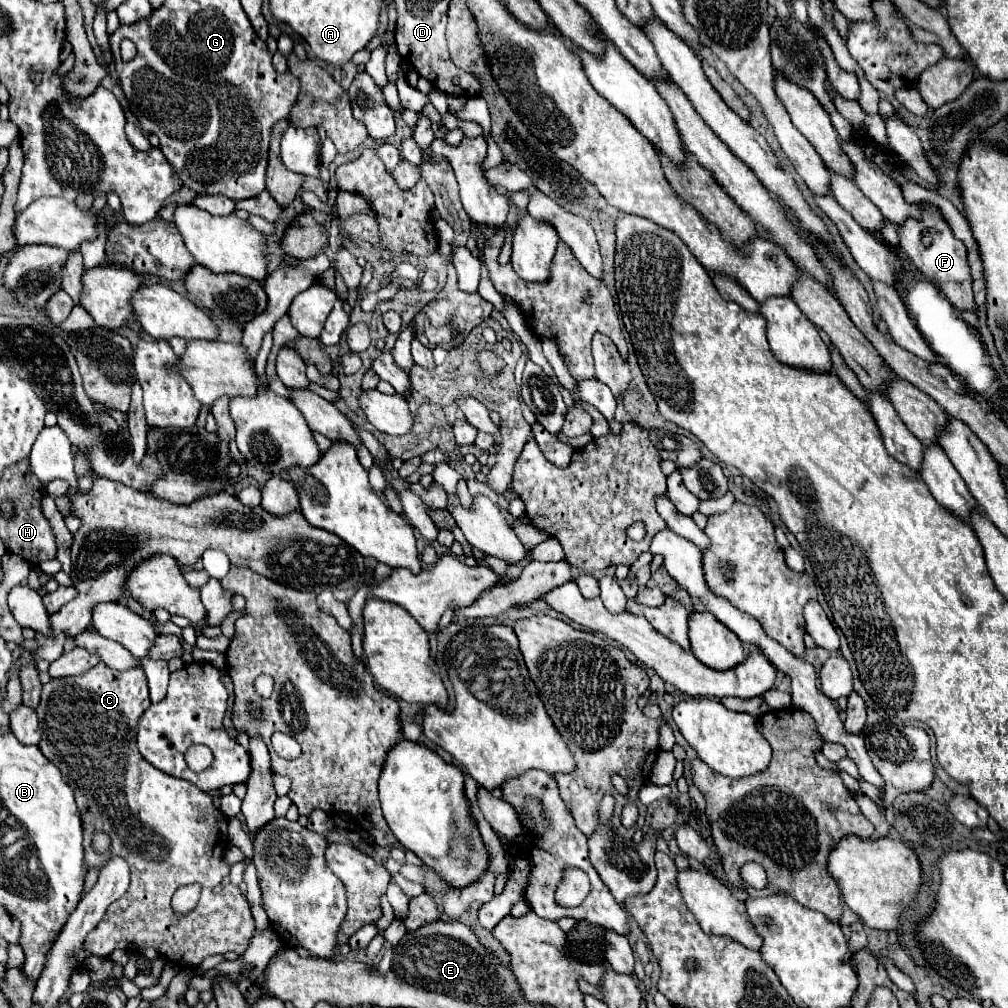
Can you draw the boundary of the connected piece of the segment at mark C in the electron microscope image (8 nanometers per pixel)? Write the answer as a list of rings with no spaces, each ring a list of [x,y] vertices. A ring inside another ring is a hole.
[[[100,662],[84,674],[70,678],[54,678],[44,684],[40,704],[36,708],[42,732],[38,748],[52,764],[58,766],[64,782],[70,784],[70,788],[74,790],[82,818],[84,846],[90,846],[94,830],[104,830],[112,838],[112,850],[108,856],[96,856],[92,848],[84,854],[84,870],[102,870],[110,856],[120,856],[128,862],[132,874],[130,890],[120,900],[108,906],[104,920],[100,920],[100,924],[88,934],[84,948],[88,948],[94,956],[106,958],[114,950],[138,952],[146,946],[152,946],[170,962],[178,966],[196,968],[206,956],[226,954],[232,950],[244,952],[254,932],[254,920],[248,902],[238,886],[226,882],[222,892],[214,892],[214,886],[226,880],[230,868],[222,862],[222,854],[214,854],[216,846],[228,830],[228,820],[212,804],[212,796],[198,790],[194,784],[188,784],[186,780],[176,780],[160,772],[158,768],[152,768],[152,764],[148,764],[148,760],[144,760],[136,748],[136,722],[148,706],[150,696],[146,676],[140,668],[120,672],[106,668]],[[194,882],[202,886],[200,902],[186,918],[180,918],[174,914],[170,898],[180,886]]]

